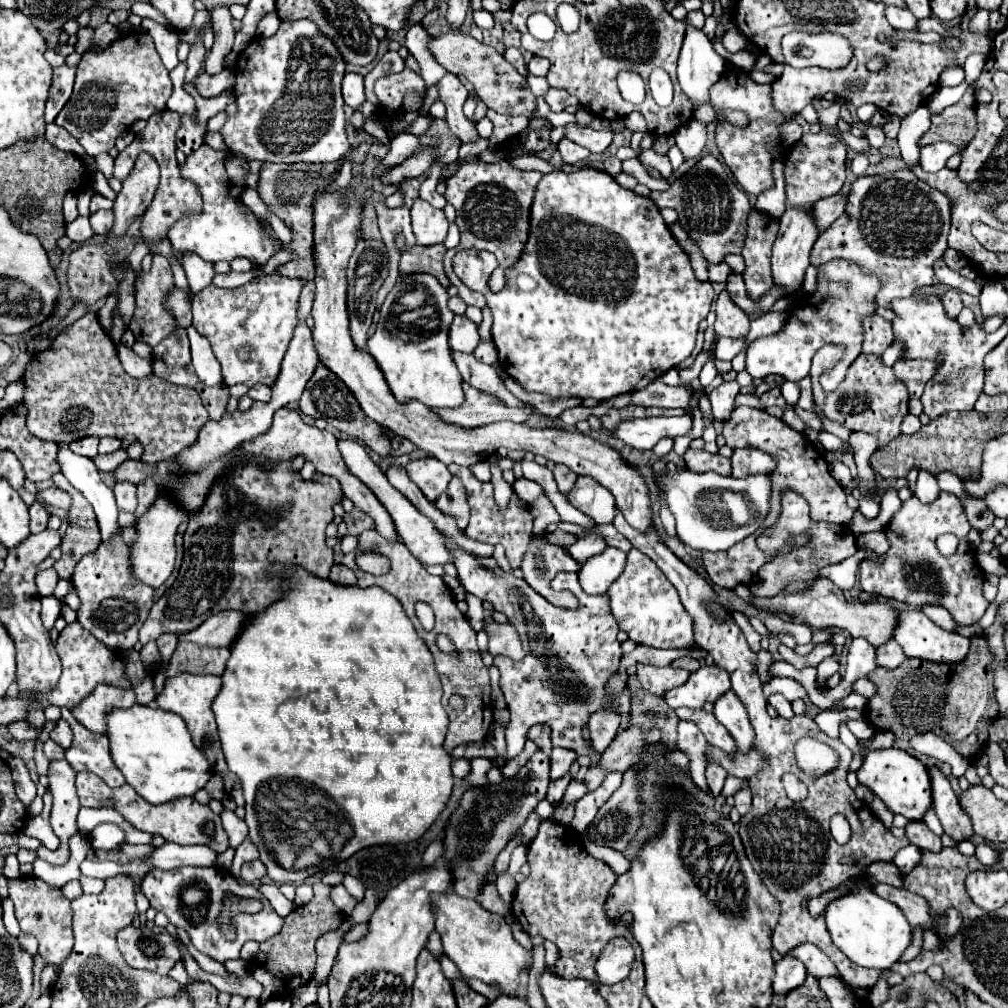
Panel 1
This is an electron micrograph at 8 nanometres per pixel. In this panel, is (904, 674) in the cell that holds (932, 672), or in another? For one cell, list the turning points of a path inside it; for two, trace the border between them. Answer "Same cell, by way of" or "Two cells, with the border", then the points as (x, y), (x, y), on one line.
Same cell, by way of (918, 673)

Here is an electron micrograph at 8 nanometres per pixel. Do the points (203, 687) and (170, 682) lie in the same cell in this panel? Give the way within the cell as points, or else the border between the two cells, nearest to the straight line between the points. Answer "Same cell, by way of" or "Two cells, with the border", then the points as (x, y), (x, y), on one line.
Same cell, by way of (183, 688)

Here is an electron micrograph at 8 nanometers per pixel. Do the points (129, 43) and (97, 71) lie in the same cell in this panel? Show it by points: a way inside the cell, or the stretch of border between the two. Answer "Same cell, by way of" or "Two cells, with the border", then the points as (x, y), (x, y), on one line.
Same cell, by way of (114, 60)

